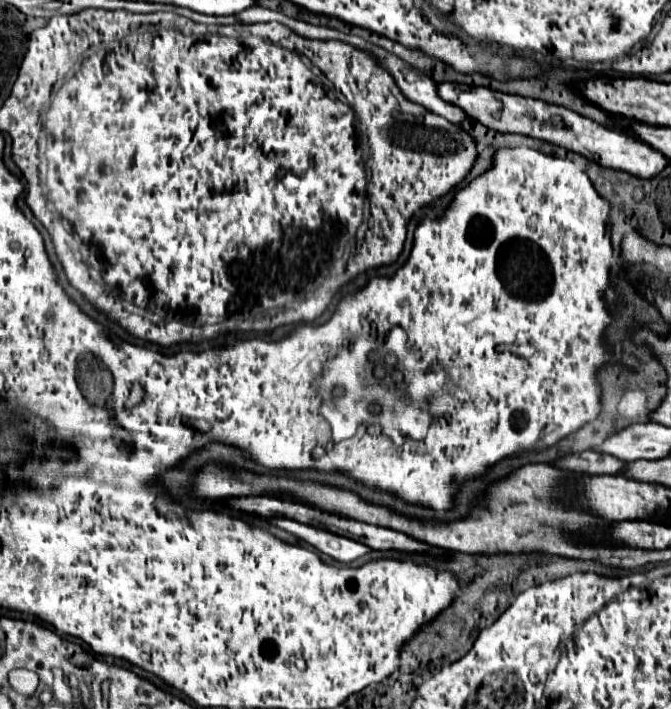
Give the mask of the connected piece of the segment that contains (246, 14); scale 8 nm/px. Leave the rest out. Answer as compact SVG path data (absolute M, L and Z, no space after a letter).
M253 6L253 8L247 8L239 14L235 14L233 18L237 18L237 22L241 24L255 24L255 22L277 22L277 18L281 18L281 12L273 12L273 10L267 10L267 8L261 8L261 6Z

